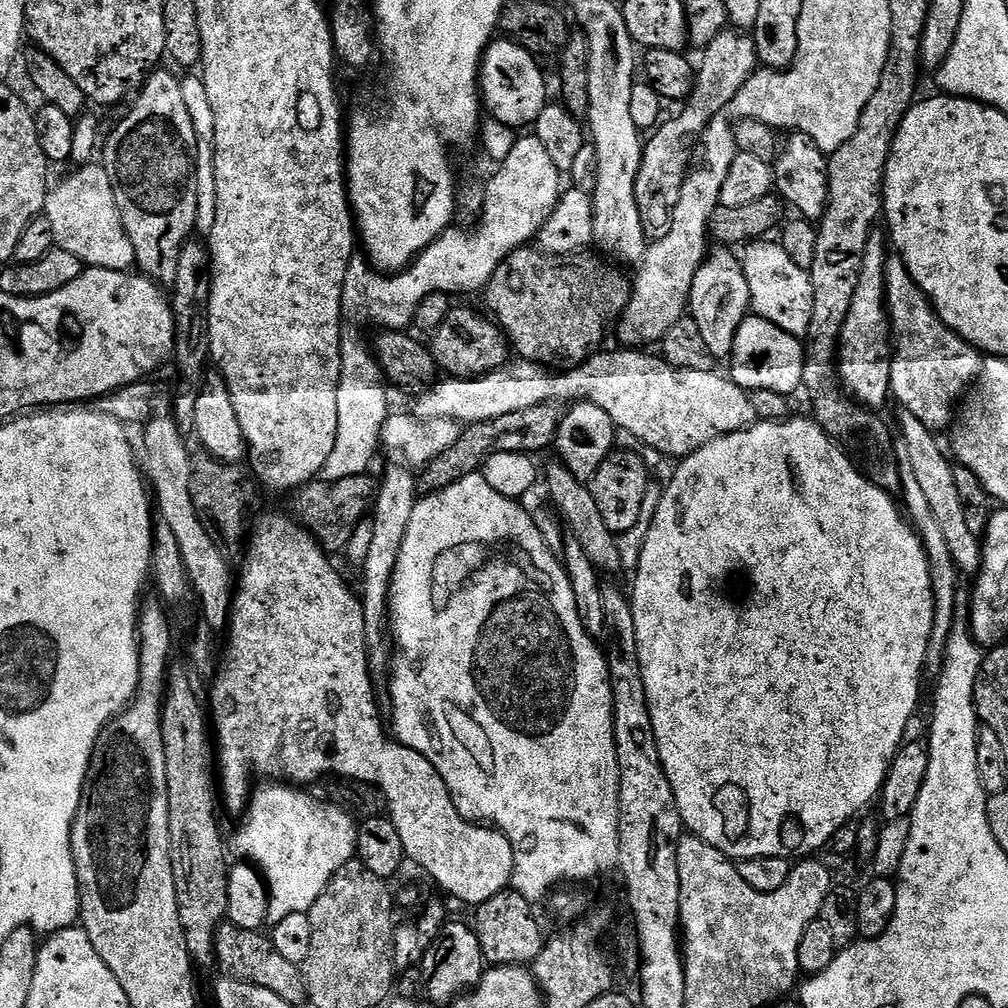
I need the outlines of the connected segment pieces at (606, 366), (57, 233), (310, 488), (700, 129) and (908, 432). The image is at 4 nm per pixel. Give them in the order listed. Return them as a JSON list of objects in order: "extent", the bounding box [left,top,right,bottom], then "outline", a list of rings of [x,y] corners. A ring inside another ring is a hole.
[{"extent":[412,350,757,458],"outline":[[[644,350],[604,351],[597,351],[577,368],[567,370],[549,370],[520,360],[483,378],[447,377],[427,387],[412,412],[421,420],[446,418],[467,426],[539,404],[583,402],[606,410],[621,433],[629,432],[646,447],[675,458],[688,456],[720,436],[743,432],[757,423],[751,395],[727,375],[719,376],[716,370],[685,372],[673,368],[659,355],[647,356]]]},{"extent":[43,162,136,272],"outline":[[[91,162],[77,167],[60,185],[53,187],[44,204],[43,215],[54,230],[55,247],[70,250],[85,266],[127,272],[136,263],[134,246],[124,229],[124,223],[114,198],[114,186],[103,163]]]},{"extent":[295,476,378,554],"outline":[[[355,476],[334,484],[315,480],[295,493],[295,515],[299,523],[307,528],[329,553],[335,554],[339,548],[346,547],[352,531],[359,526],[360,519],[369,515],[378,493],[377,479],[375,481],[371,476]]]},{"extent":[634,30,758,242],"outline":[[[736,30],[718,34],[714,42],[703,48],[701,56],[704,57],[700,64],[698,60],[698,67],[694,72],[692,94],[681,107],[685,108],[673,120],[665,119],[643,145],[634,194],[642,230],[648,242],[666,238],[666,234],[670,234],[674,226],[674,206],[678,206],[678,198],[682,198],[682,182],[688,177],[693,163],[692,151],[695,148],[697,151],[698,141],[708,129],[708,123],[727,109],[728,103],[736,97],[738,90],[742,90],[742,86],[746,86],[746,82],[758,68],[756,44],[751,35],[741,34]]]},{"extent":[898,411,974,564],"outline":[[[901,411],[900,415],[900,432],[898,428],[898,436],[904,439],[904,452],[908,455],[907,469],[912,471],[914,478],[918,478],[918,486],[922,486],[922,494],[926,494],[927,500],[930,502],[930,510],[934,510],[934,519],[938,522],[938,527],[942,529],[942,535],[946,537],[946,546],[950,546],[950,555],[954,557],[956,564],[962,564],[960,554],[964,554],[964,544],[966,538],[974,538],[974,534],[970,534],[970,526],[966,526],[966,510],[962,510],[962,498],[958,498],[958,485],[954,483],[954,464],[950,459],[949,453],[940,449],[940,444],[936,441],[937,433],[931,428],[922,426],[922,422],[918,422],[918,418],[914,418],[914,414]]]}]

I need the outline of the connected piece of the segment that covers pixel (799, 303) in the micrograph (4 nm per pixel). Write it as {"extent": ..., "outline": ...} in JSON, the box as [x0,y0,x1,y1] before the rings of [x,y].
{"extent":[742,239,812,338],"outline":[[[771,239],[753,240],[742,248],[742,263],[746,286],[750,286],[751,311],[766,322],[786,330],[790,335],[804,338],[808,335],[812,313],[812,277],[786,254],[779,242]]]}

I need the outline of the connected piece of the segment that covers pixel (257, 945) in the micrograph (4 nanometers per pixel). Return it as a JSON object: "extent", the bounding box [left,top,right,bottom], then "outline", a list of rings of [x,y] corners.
{"extent":[216,922,308,1006],"outline":[[[224,922],[216,929],[216,964],[224,972],[225,977],[240,980],[244,984],[262,986],[266,990],[274,990],[278,998],[286,998],[293,1006],[303,1005],[308,998],[306,982],[301,965],[286,962],[263,931],[250,931],[236,928],[235,925]]]}

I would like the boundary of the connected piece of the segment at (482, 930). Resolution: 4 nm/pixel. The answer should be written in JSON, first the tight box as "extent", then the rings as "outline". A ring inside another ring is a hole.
{"extent":[475,890,546,966],"outline":[[[505,890],[494,894],[486,903],[475,909],[476,937],[482,946],[482,954],[485,961],[492,966],[503,966],[506,964],[519,964],[521,966],[531,965],[538,954],[544,948],[546,932],[540,929],[536,916],[532,913],[533,901],[522,898],[514,890]]]}

